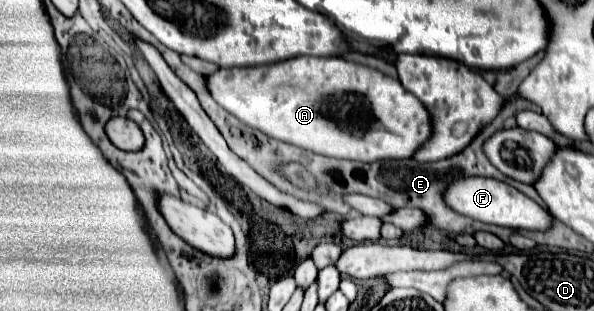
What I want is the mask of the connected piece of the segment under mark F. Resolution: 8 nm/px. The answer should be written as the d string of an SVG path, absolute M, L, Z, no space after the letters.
M484 176L456 178L450 182L450 186L446 186L446 190L442 192L442 198L448 208L452 208L454 212L458 212L462 216L468 216L472 220L480 220L486 224L506 226L512 230L520 230L520 228L546 230L552 222L552 216L548 210L540 208L534 200L530 200L528 196L518 192L516 188L504 184L496 178L484 178Z

